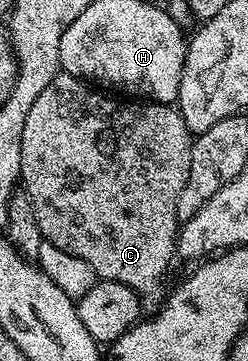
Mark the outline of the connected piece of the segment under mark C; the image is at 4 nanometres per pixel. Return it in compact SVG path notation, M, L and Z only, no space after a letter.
M60 70L55 75L53 82L49 82L49 86L41 90L37 102L33 102L25 118L25 130L21 130L19 178L35 207L37 226L41 230L44 241L89 262L89 266L93 266L98 279L121 282L129 286L141 301L142 311L144 308L144 313L154 314L159 311L165 299L165 292L159 289L159 279L166 274L167 267L171 264L171 256L173 260L177 252L177 237L181 227L181 222L177 218L177 198L181 198L181 190L185 190L185 182L189 182L189 158L193 133L185 126L185 118L181 118L178 107L154 102L136 102L131 98L114 100L103 92L106 91L92 86L88 81L79 79L78 76L71 76L65 71Z

